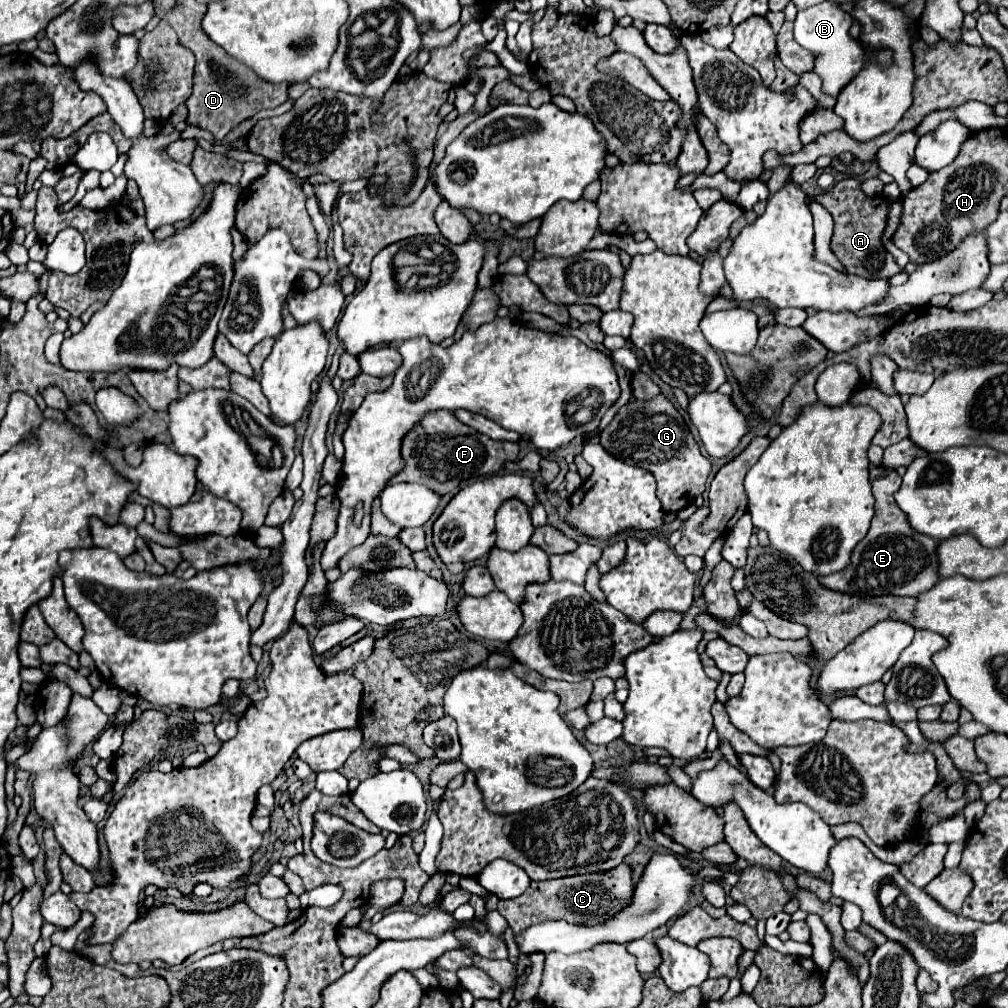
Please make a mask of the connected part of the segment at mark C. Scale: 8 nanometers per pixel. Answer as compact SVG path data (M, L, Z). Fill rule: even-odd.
M621 864L619 868L613 868L613 872L607 874L579 874L571 878L559 878L559 880L543 880L543 882L531 882L529 890L523 892L519 898L511 900L499 900L499 912L507 918L513 932L525 930L529 924L543 922L549 918L563 918L573 924L597 924L613 914L617 914L623 906L631 902L633 894L633 878L627 864Z

